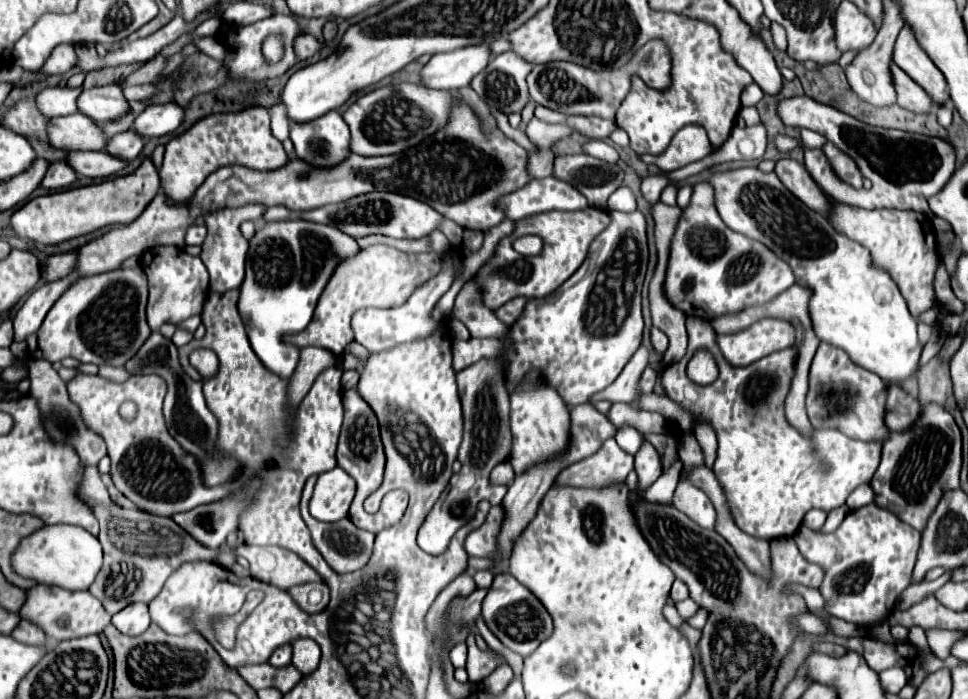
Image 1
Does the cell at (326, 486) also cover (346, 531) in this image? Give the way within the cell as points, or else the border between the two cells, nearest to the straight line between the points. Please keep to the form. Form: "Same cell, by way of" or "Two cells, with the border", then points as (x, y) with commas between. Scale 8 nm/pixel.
Two cells, with the border (317, 475), (318, 482), (316, 482), (314, 494), (310, 498), (310, 514), (320, 522), (329, 523), (349, 517)

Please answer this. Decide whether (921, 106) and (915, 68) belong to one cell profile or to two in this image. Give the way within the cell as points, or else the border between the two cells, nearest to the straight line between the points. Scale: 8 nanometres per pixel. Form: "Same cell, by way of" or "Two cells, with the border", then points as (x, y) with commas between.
Two cells, with the border (893, 61), (914, 82), (917, 82), (929, 93), (936, 108)

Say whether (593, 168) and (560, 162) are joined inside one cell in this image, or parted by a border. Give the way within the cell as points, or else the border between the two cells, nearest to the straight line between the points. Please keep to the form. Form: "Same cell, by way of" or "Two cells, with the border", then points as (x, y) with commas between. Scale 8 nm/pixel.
Same cell, by way of (589, 172)

